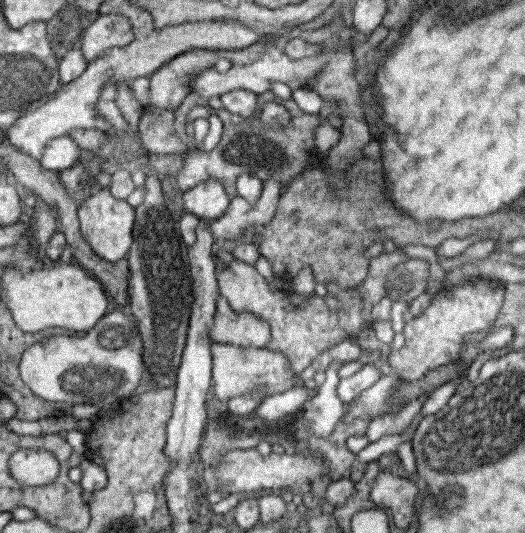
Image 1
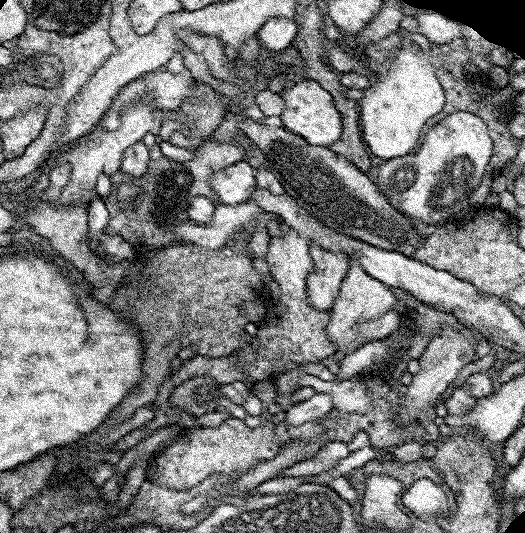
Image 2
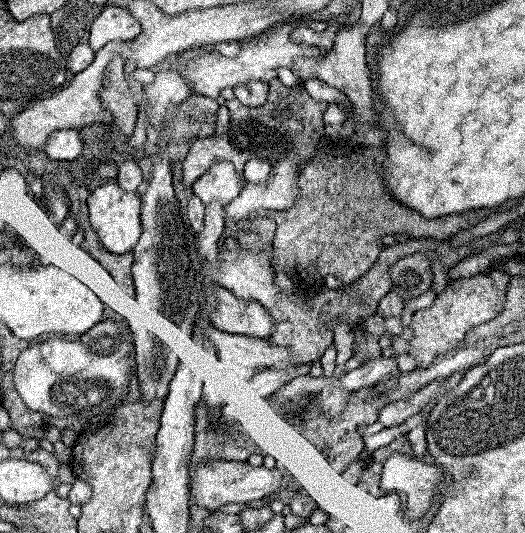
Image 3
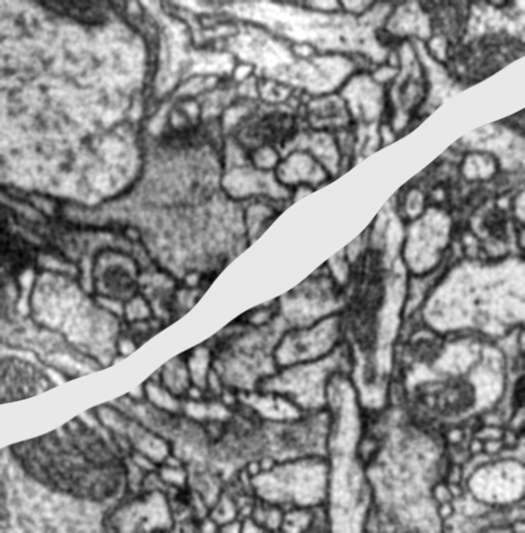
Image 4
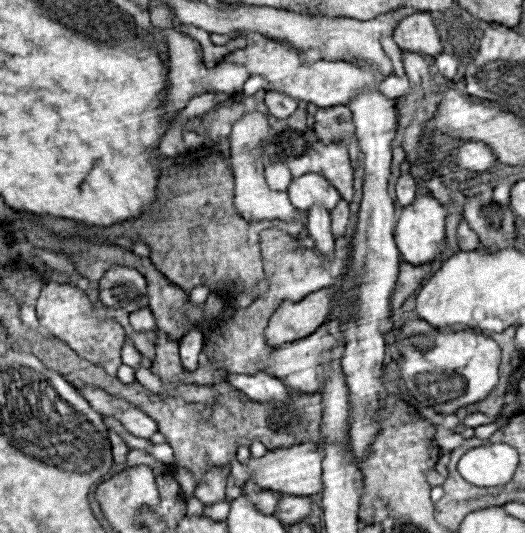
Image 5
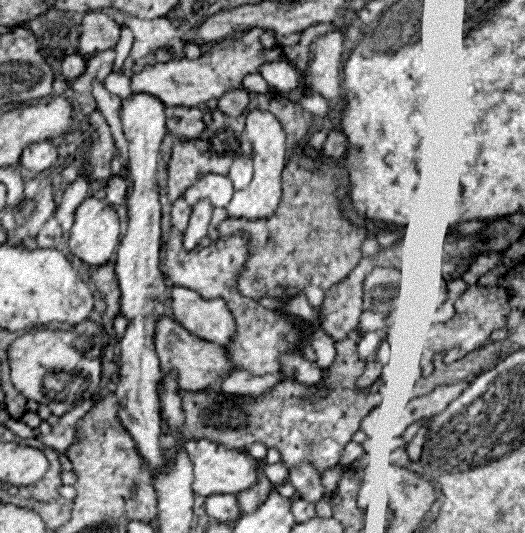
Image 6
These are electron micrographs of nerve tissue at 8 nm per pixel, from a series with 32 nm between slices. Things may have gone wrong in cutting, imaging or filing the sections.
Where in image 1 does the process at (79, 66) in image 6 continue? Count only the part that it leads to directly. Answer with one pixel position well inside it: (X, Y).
(72, 67)

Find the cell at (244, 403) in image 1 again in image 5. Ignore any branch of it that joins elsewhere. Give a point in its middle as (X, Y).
(262, 388)

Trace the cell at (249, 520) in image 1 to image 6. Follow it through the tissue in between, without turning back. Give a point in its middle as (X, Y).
(225, 509)

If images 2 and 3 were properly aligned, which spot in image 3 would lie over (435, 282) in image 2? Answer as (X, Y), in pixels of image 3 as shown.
(171, 434)

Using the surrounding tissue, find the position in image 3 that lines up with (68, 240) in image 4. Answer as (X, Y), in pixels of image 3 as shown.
(453, 248)

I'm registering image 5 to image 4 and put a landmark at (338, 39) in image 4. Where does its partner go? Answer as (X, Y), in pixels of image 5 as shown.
(342, 45)

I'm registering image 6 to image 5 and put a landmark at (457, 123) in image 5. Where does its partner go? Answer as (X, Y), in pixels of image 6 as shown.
(61, 123)

